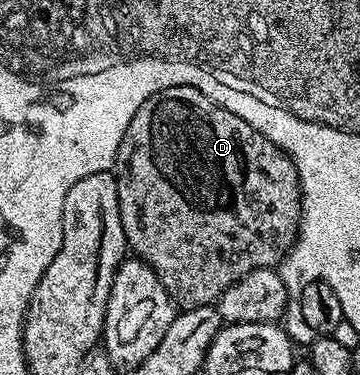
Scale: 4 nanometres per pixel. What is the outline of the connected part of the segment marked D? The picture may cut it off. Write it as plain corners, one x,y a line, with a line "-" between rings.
192,86
165,88
161,92
149,96
149,100
145,100
145,104
141,104
141,108
137,108
137,112
133,116
133,120
129,120
129,128
125,128
125,136
117,148
113,173
117,184
121,228
125,232
125,240
130,253
149,268
153,268
157,280
161,280
161,284
167,289
167,294
171,297
172,302
183,310
192,310
198,306
218,303
225,288
237,284
237,280
241,280
241,276
254,270
278,267
287,251
291,249
295,235
299,233
301,213
299,173
295,170
295,165
291,163
289,155
279,146
275,146
271,140
261,136
261,132
257,132
257,128
245,124
245,120
241,120
241,116
221,108
213,100
209,100
209,96
205,96

